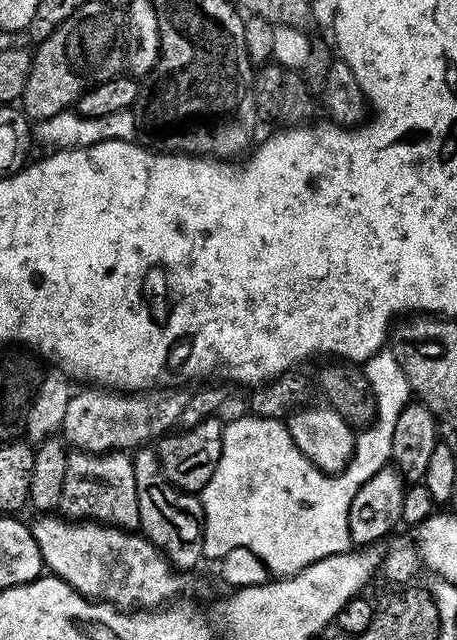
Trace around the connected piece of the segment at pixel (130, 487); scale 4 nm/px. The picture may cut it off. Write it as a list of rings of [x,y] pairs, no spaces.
[[[71,452],[59,512],[71,522],[91,521],[111,525],[126,532],[141,528],[140,501],[133,458],[126,454],[89,454]]]

